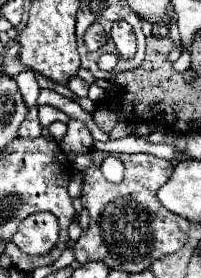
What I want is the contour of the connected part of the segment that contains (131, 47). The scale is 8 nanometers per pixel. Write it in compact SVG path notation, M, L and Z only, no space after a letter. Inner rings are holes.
M115 22L111 30L111 38L123 58L131 58L135 54L135 34L127 22Z

